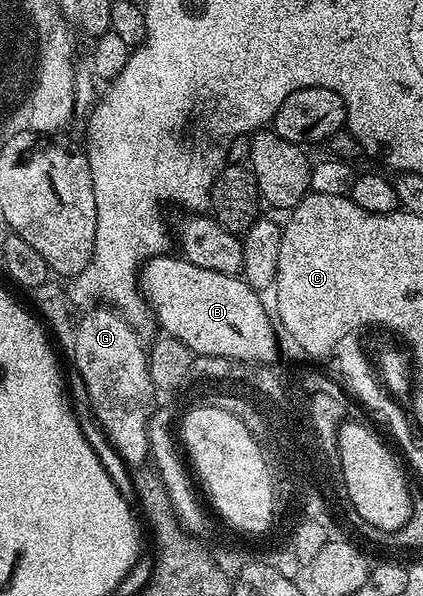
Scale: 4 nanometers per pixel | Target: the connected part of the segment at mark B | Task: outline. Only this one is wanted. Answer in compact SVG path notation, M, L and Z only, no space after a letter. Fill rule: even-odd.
M162 255L145 262L139 274L139 288L145 294L150 314L165 328L162 330L183 342L194 355L201 356L202 353L209 357L205 359L246 363L276 362L278 330L274 318L271 313L269 318L261 302L262 294L252 289L240 276L195 267L195 263L186 261L180 255ZM165 273L169 275L165 289L157 289L157 281Z

